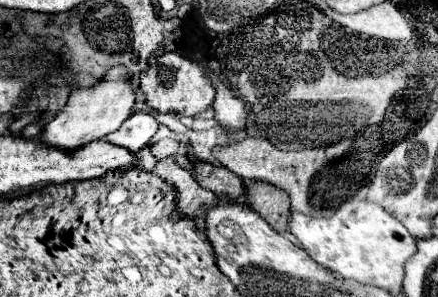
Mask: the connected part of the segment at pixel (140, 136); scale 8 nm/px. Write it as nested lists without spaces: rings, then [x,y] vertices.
[[[133,113],[117,131],[109,133],[105,141],[125,147],[131,153],[149,145],[149,139],[157,133],[157,121],[149,113]]]

